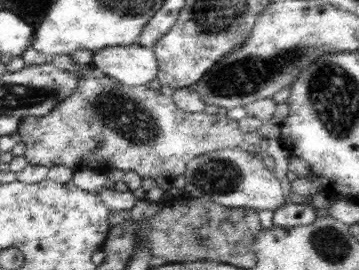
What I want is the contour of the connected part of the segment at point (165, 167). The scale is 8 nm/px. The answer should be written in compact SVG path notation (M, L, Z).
M86 75L75 87L74 93L48 115L21 118L19 134L28 163L47 168L64 165L74 172L86 167L120 169L134 171L142 178L173 179L198 155L224 147L240 147L256 154L264 138L259 132L242 131L238 121L227 115L182 111L172 97L146 85L128 87L110 76Z

